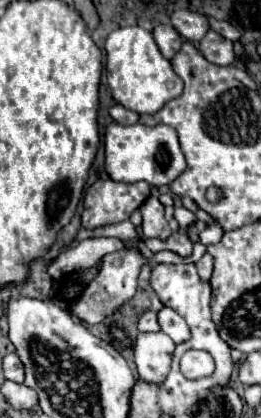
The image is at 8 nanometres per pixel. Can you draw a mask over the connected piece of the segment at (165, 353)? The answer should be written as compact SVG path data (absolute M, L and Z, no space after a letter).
M163 331L139 333L135 345L135 363L139 377L147 383L163 383L171 369L175 343Z

